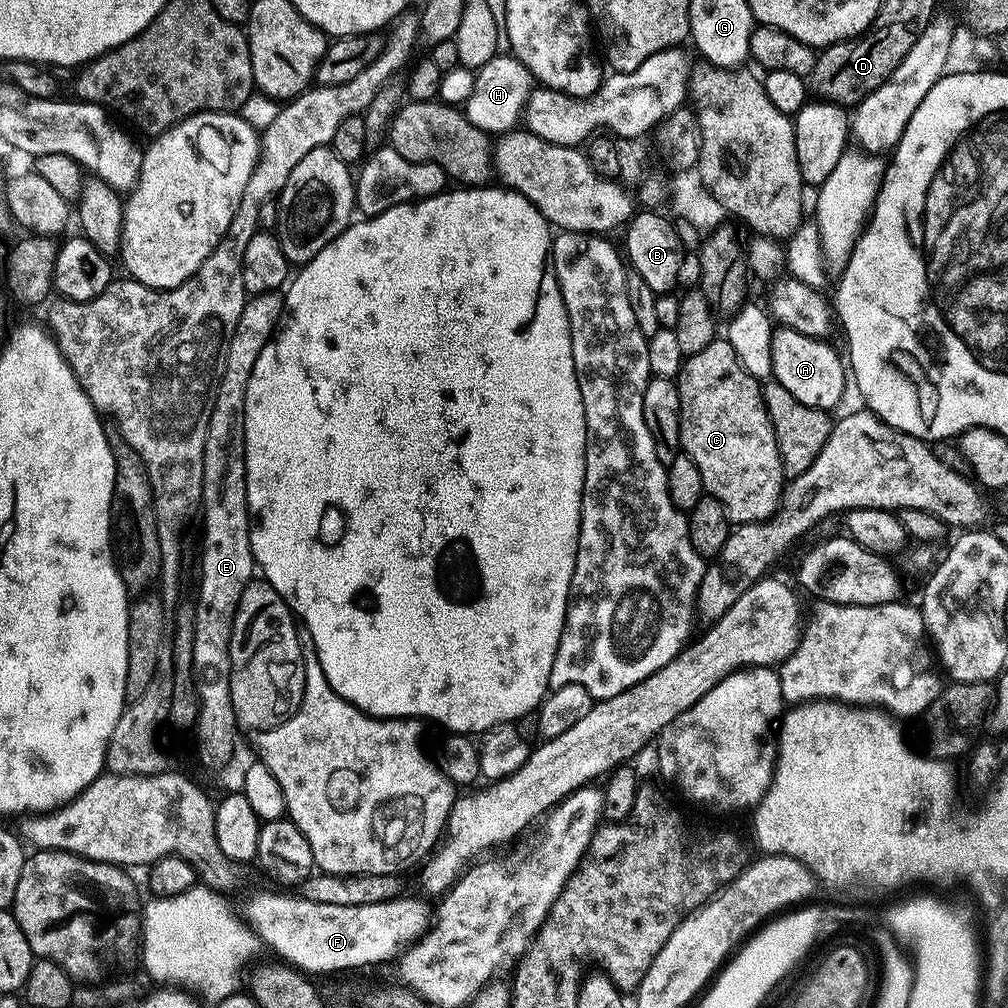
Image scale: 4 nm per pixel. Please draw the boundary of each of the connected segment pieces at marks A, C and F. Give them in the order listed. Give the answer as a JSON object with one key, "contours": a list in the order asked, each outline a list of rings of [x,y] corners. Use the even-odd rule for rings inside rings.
{"contours":[[[[777,327],[772,333],[772,376],[798,402],[825,410],[835,409],[838,398],[842,398],[846,379],[846,364],[832,348],[827,348],[824,340],[802,334],[793,328]],[[841,360],[841,361],[840,361]]],[[[717,338],[710,342],[710,346],[706,346],[706,350],[698,350],[698,354],[685,359],[676,389],[680,395],[680,446],[683,455],[689,456],[694,466],[698,466],[705,493],[722,502],[733,525],[771,519],[780,506],[786,477],[774,426],[764,404],[761,381],[755,380],[740,365],[738,354],[734,354],[734,346],[730,346],[726,338]]],[[[266,892],[262,896],[256,897],[248,904],[248,914],[246,914],[246,920],[251,925],[253,931],[257,933],[261,941],[265,945],[268,944],[277,952],[281,961],[287,962],[294,968],[305,974],[313,974],[312,972],[328,972],[324,974],[334,974],[330,972],[340,972],[338,974],[347,973],[347,968],[358,968],[354,970],[364,970],[367,964],[380,964],[383,960],[392,960],[396,955],[403,953],[405,950],[412,947],[430,927],[430,908],[423,904],[420,900],[404,900],[405,898],[397,898],[390,902],[378,902],[377,904],[371,904],[370,906],[326,906],[326,902],[310,902],[304,896],[299,894],[293,894],[293,896],[282,896],[278,892]]]]}

